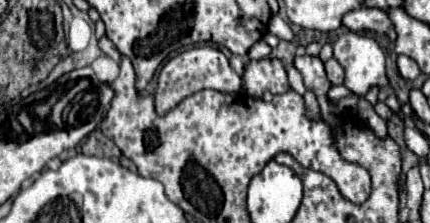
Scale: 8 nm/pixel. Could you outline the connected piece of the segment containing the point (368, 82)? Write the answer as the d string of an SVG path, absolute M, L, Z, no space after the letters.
M345 31L333 43L333 57L345 69L345 85L355 95L365 95L373 85L387 87L385 55L369 35Z

